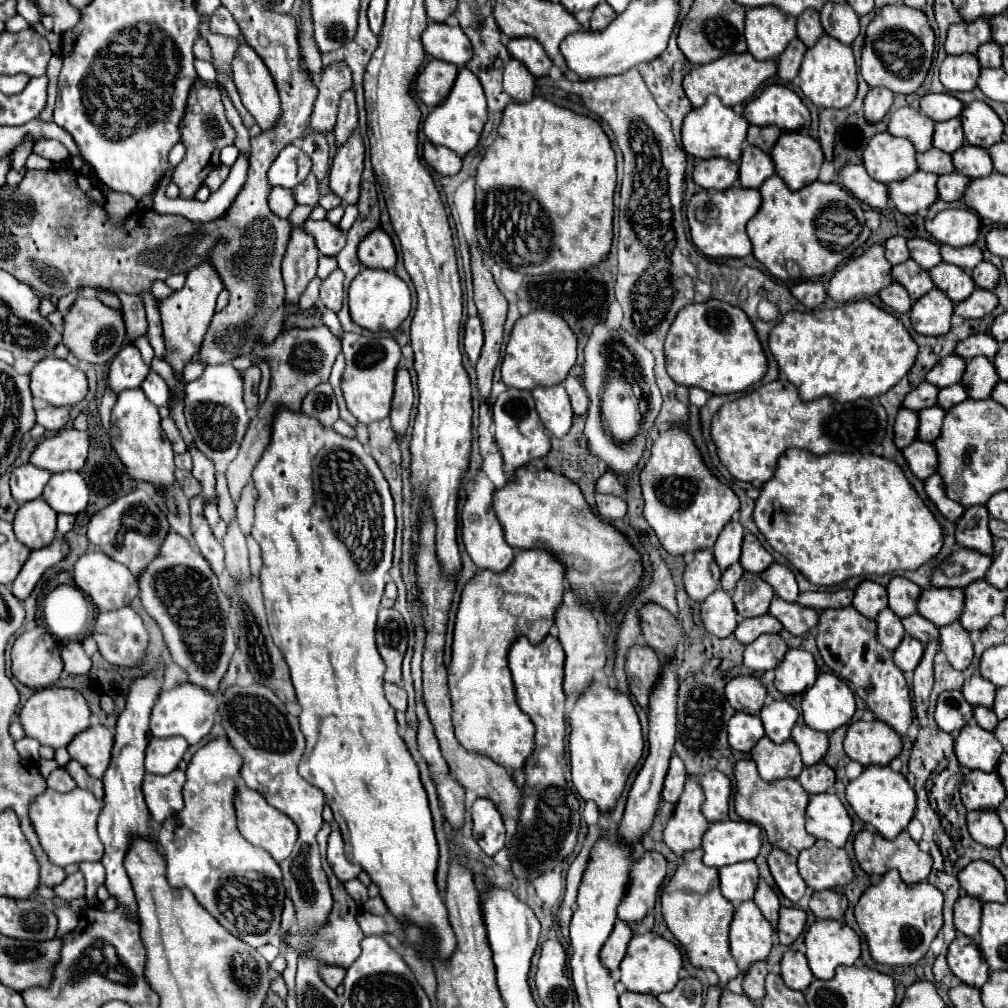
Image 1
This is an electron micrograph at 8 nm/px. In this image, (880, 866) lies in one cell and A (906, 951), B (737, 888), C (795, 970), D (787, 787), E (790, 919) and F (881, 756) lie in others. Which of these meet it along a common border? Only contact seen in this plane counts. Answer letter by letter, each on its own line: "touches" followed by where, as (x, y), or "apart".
A: touches (902, 878)
B: apart
C: apart
D: apart
E: apart
F: apart

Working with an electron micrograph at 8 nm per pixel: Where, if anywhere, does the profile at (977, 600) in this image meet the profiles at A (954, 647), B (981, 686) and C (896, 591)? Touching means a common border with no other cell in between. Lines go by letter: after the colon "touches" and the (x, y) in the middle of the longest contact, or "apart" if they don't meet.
A: touches (962, 626)
B: apart
C: apart

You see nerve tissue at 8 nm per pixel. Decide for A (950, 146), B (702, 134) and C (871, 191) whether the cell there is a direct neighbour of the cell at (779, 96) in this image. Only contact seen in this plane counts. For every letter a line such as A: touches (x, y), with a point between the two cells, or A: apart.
A: apart
B: touches (746, 119)
C: apart

